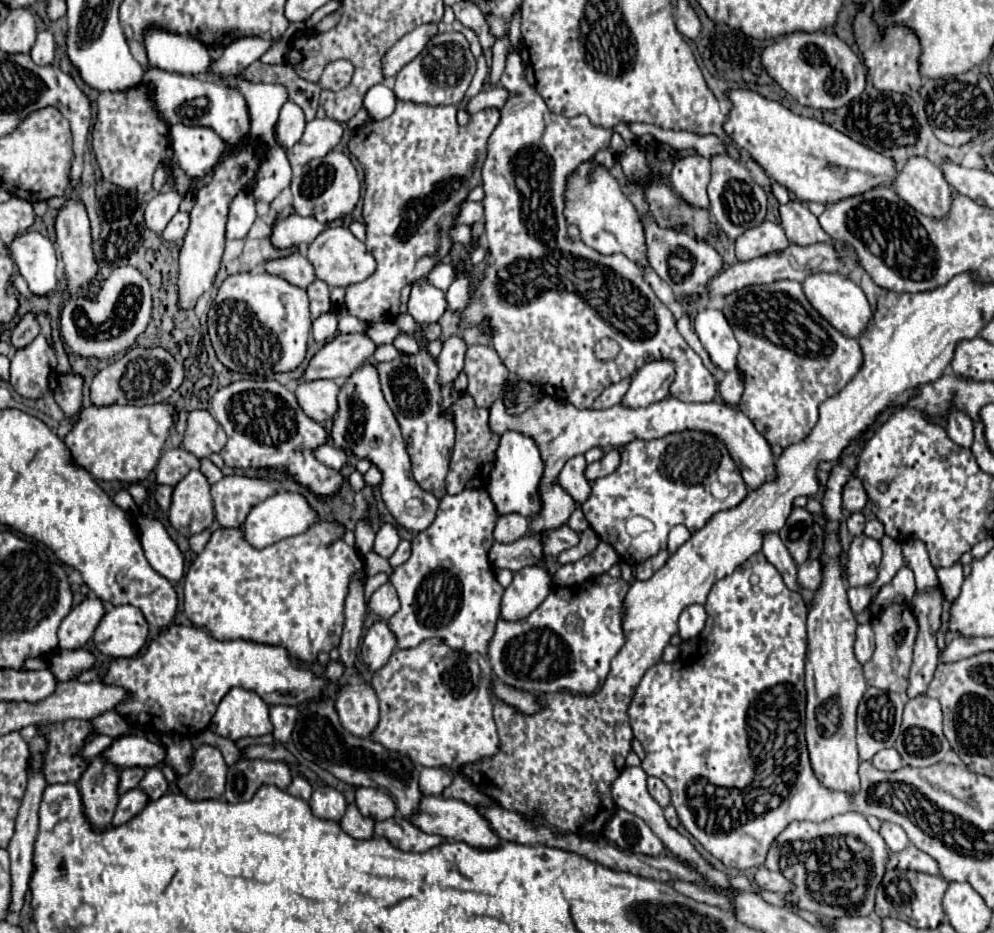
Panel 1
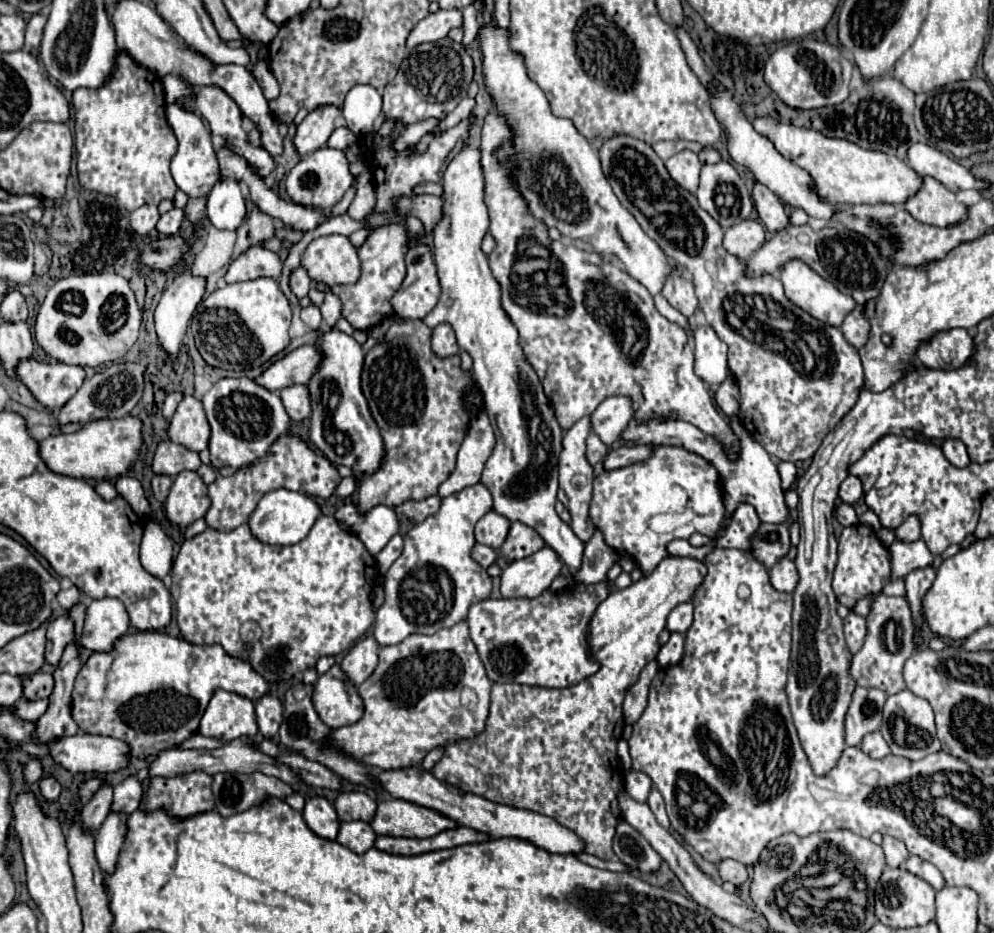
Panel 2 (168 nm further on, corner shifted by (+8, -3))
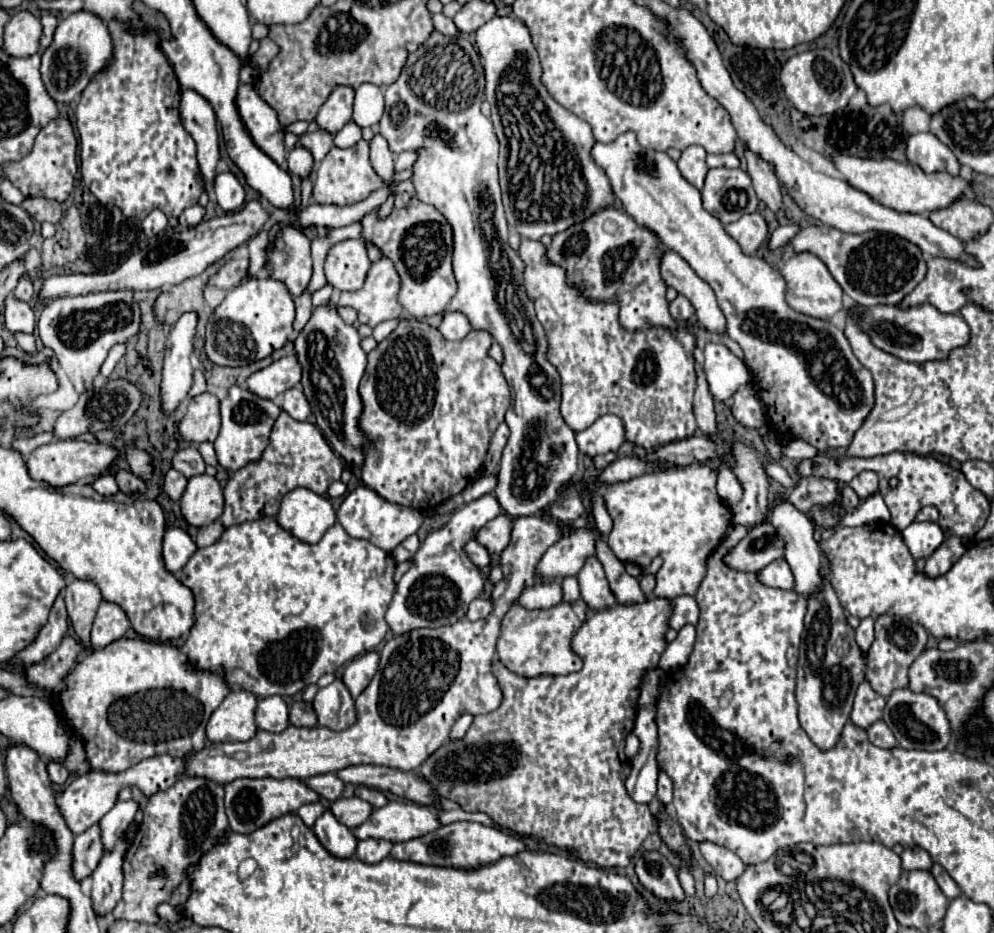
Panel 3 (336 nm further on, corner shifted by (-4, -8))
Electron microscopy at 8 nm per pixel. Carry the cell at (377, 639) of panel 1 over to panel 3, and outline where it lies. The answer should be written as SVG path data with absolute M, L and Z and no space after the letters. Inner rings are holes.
M366 652L346 666L346 670L342 674L342 682L350 690L352 698L356 698L370 684L372 676L378 668L378 660L380 660L378 652Z

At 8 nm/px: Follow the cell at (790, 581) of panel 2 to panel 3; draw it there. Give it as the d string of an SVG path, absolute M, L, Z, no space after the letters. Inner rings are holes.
M774 560L774 564L768 564L762 568L762 572L756 572L758 580L770 588L782 588L792 590L794 588L794 576L786 564L786 560Z

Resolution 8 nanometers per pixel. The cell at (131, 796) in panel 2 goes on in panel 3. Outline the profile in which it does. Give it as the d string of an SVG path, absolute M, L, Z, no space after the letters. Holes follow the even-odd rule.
M134 800L116 802L114 808L110 812L106 812L106 816L102 816L98 826L102 832L104 852L110 852L114 848L114 844L124 836L128 824L134 820L136 810L138 810L138 804Z

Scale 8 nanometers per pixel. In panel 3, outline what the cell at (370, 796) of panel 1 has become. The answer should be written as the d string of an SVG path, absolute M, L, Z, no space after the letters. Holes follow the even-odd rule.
M358 796L352 798L338 798L336 802L330 804L330 812L336 816L338 822L342 822L344 826L348 826L350 830L360 826L362 822L368 820L368 816L372 814L372 806L368 802L364 802Z

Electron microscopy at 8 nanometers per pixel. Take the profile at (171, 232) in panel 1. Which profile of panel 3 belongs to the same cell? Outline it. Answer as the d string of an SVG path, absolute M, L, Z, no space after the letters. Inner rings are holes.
M196 204L196 206L188 208L188 210L184 210L184 212L182 212L182 216L178 218L178 222L180 222L180 226L182 226L182 228L198 226L198 224L204 220L204 214L206 214L206 208L204 208L204 206L200 206L200 204Z

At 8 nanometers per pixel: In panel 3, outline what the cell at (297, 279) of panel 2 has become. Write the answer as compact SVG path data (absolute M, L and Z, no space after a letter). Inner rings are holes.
M284 226L266 250L266 266L274 280L286 284L292 296L300 296L312 276L310 238L302 228Z

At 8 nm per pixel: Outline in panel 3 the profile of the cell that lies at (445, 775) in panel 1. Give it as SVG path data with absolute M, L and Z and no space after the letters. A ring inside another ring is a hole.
M464 712L456 722L454 722L454 726L452 726L452 732L450 732L450 740L458 740L458 738L462 738L464 734L466 734L466 730L468 730L468 726L472 724L472 714L468 714L468 712Z

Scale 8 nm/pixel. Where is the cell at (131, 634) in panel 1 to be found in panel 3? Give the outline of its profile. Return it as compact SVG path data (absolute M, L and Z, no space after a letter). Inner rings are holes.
M104 600L92 624L92 634L90 634L92 648L108 646L110 642L122 638L128 628L130 628L130 622L126 618L126 612L118 604Z

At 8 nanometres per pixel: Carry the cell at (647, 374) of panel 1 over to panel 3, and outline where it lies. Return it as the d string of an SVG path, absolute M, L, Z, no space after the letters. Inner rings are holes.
M614 414L600 416L590 428L576 432L576 442L580 448L580 456L598 456L606 452L616 452L624 442L624 426L622 420Z

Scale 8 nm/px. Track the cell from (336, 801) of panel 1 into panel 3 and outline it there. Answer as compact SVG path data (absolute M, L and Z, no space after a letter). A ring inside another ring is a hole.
M330 810L324 812L316 820L314 834L318 836L320 844L332 856L338 856L338 858L352 858L354 856L354 848L356 848L354 834L350 832L350 828L346 828L344 824L340 824Z

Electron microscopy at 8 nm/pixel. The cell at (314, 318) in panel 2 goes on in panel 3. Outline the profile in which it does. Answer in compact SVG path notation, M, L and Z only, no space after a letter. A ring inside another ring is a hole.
M326 284L326 286L322 286L320 290L312 292L312 304L314 304L314 306L326 304L326 302L330 302L330 298L332 298L332 286L330 286L330 284Z

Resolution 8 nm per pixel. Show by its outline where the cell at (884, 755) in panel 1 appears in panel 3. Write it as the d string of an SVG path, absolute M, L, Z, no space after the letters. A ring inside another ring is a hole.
M882 720L874 722L866 732L868 732L870 742L872 742L874 746L878 746L878 748L894 748L894 746L898 746L894 734L890 732L890 728L888 728Z

